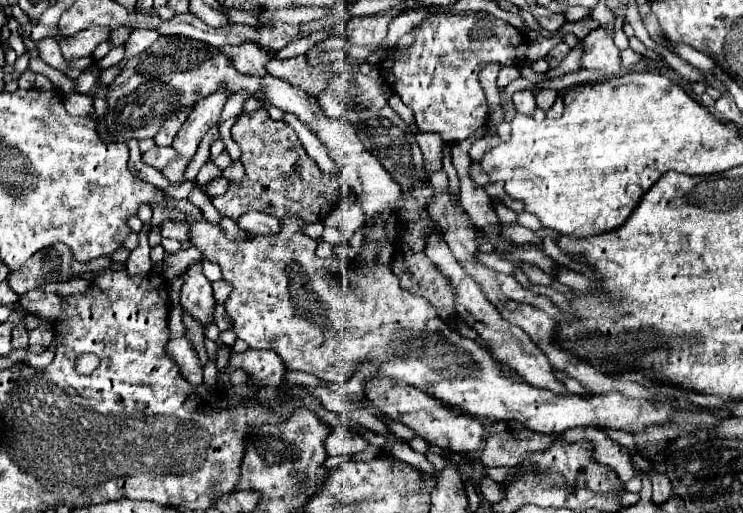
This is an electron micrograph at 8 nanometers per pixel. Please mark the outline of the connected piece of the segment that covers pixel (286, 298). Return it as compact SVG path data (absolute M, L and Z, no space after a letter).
M295 216L281 220L281 232L275 236L255 236L243 242L231 242L223 236L221 226L205 222L191 224L191 244L203 252L203 258L217 262L223 270L223 278L233 284L233 292L225 304L229 316L233 318L235 334L253 350L273 350L281 356L287 370L301 370L313 374L327 382L345 384L355 366L361 360L377 362L379 376L391 380L401 380L415 386L421 392L427 392L455 410L461 410L469 416L481 420L515 420L525 424L533 432L541 434L561 434L577 426L595 426L595 428L615 428L625 432L643 432L649 426L675 424L691 432L713 432L719 428L721 418L709 418L709 414L693 414L693 410L681 410L671 402L653 402L645 398L625 398L623 394L605 394L583 398L571 392L553 394L551 390L535 388L525 382L513 382L499 374L495 358L473 340L451 332L445 322L437 318L437 312L425 298L413 296L399 286L397 276L389 266L379 266L373 270L347 268L339 258L317 258L317 242L301 232L305 222Z

